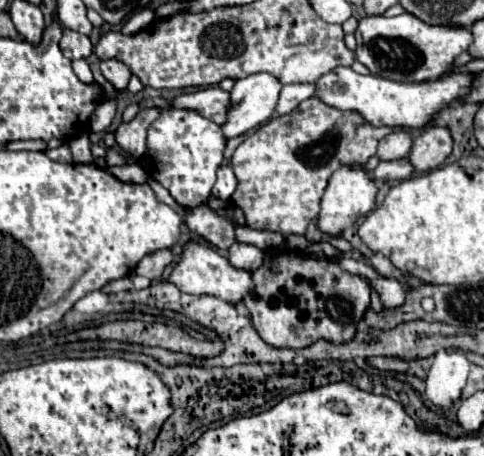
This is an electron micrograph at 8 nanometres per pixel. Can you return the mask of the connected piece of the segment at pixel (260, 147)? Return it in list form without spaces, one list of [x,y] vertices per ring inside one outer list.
[[[316,97],[302,101],[292,113],[260,125],[232,155],[238,177],[234,197],[236,205],[244,209],[248,227],[278,231],[284,237],[304,235],[308,223],[320,213],[320,199],[330,175],[342,165],[364,167],[376,153],[378,141],[388,133],[392,133],[390,127],[368,125],[354,111],[328,109]]]

